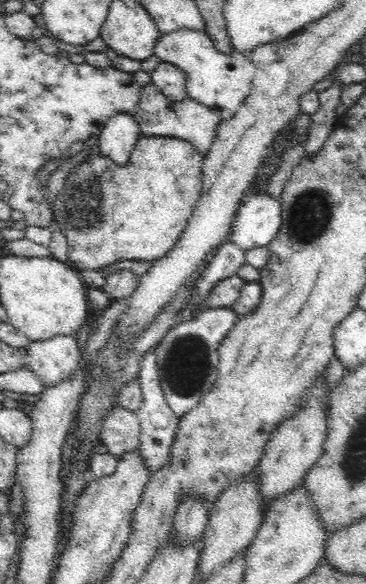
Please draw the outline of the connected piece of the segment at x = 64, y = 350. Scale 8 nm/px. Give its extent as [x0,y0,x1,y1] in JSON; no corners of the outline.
[25,334,80,388]

